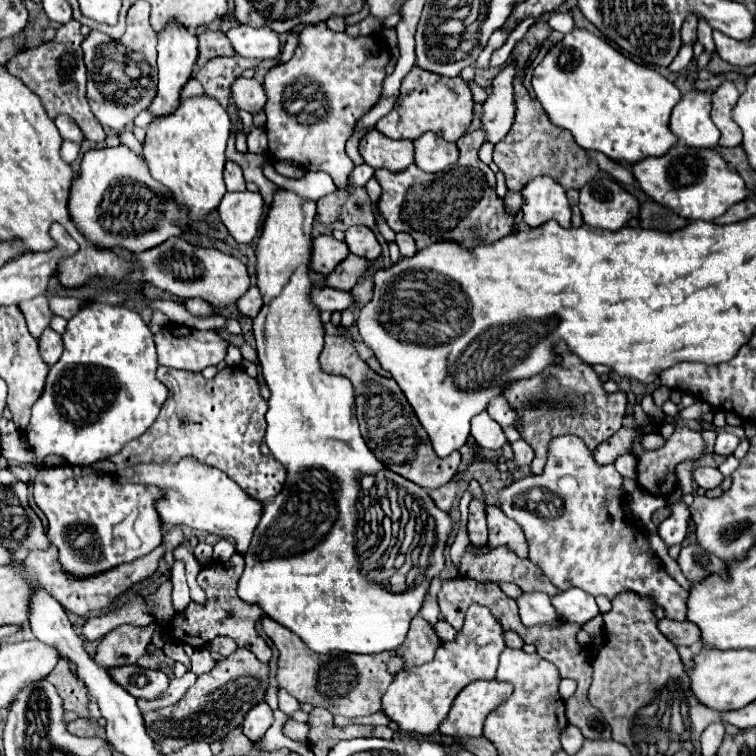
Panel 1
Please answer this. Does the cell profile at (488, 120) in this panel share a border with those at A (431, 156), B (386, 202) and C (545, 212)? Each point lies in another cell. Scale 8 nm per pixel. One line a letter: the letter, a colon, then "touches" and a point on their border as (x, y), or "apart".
A: apart
B: touches (485, 134)
C: apart

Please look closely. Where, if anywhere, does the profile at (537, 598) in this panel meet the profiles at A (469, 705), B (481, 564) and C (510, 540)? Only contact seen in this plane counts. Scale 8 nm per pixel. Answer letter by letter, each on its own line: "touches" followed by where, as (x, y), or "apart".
A: apart
B: touches (538, 591)
C: apart

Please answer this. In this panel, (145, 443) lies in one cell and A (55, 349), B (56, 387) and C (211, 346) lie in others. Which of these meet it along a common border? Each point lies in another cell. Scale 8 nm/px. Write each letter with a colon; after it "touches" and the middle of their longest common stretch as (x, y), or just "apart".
A: apart
B: touches (155, 418)
C: touches (180, 369)

